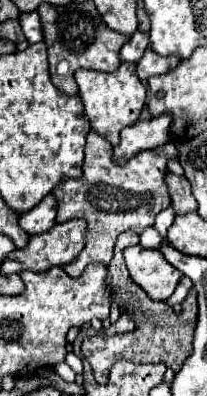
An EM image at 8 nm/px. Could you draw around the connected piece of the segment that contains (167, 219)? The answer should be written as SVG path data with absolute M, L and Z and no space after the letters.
M171 206L165 208L165 210L161 210L161 212L157 214L157 218L155 218L155 228L161 232L163 238L167 236L167 228L173 224L173 220L175 220L175 212L173 212Z

